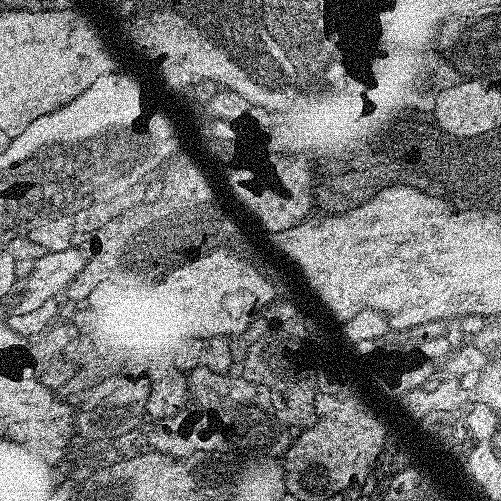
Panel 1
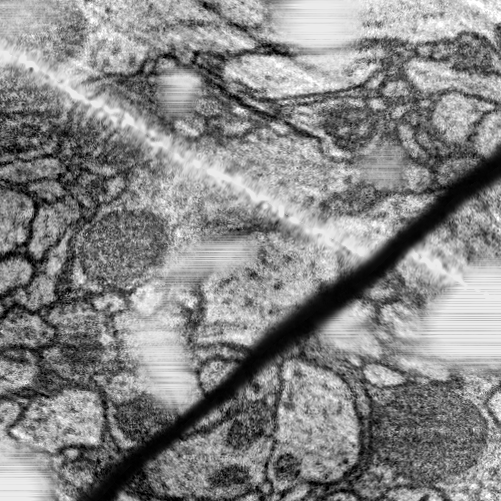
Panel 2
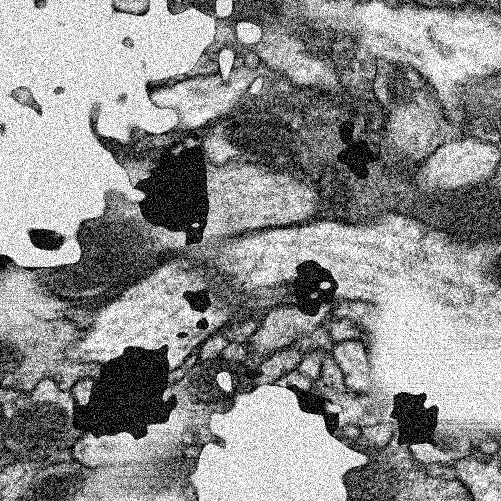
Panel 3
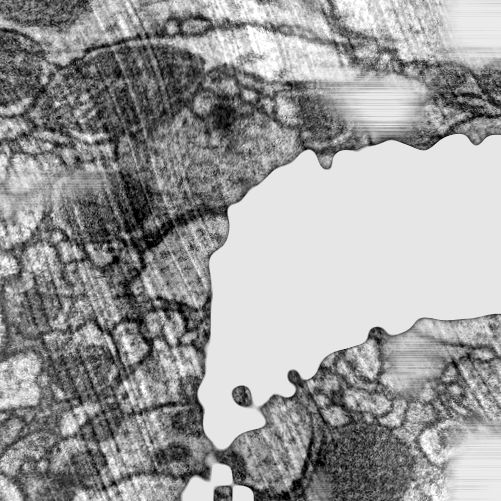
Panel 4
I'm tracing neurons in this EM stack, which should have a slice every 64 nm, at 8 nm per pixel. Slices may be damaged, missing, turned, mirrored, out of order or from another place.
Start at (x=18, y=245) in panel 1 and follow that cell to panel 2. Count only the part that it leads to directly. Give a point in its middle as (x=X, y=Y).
(x=49, y=224)

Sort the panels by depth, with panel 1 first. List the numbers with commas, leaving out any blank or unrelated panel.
1, 3, 4, 2

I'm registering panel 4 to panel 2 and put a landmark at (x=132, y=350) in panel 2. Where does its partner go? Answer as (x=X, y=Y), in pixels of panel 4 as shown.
(x=85, y=304)

